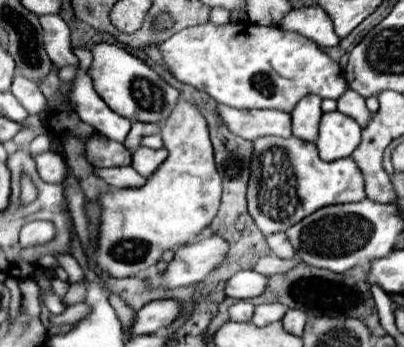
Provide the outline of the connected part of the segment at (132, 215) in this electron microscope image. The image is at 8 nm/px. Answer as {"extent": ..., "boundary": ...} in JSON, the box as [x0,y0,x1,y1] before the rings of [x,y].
{"extent":[96,100,222,278],"boundary":[[[180,100],[172,114],[166,118],[162,126],[164,146],[168,148],[166,164],[154,176],[148,178],[146,188],[124,188],[124,190],[110,190],[102,196],[102,224],[100,224],[100,240],[96,260],[102,270],[106,270],[112,278],[126,278],[134,276],[140,270],[154,266],[166,250],[172,250],[180,244],[192,242],[216,216],[220,208],[220,194],[222,194],[222,178],[214,164],[212,144],[208,138],[208,128],[204,116],[194,108],[190,102]]]}

